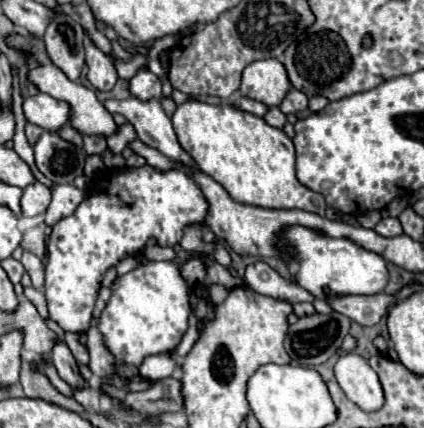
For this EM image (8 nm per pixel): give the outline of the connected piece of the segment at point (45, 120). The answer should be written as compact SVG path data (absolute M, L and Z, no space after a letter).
M37 94L23 100L23 112L25 118L43 130L59 132L59 128L67 126L71 122L71 106L63 100L55 100L47 94Z

